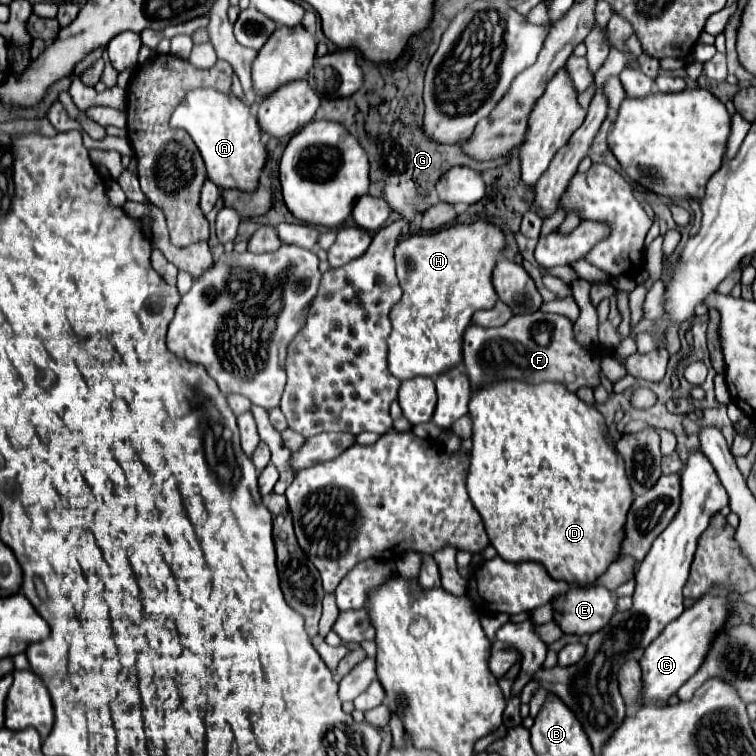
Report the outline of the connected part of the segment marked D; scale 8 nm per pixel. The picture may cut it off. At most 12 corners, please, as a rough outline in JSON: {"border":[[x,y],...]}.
{"border":[[563,383],[475,387],[467,491],[505,561],[589,585],[633,493]]}

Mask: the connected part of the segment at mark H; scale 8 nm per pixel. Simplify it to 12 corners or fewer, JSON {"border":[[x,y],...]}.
{"border":[[483,221],[395,247],[393,377],[437,379],[497,293]]}

